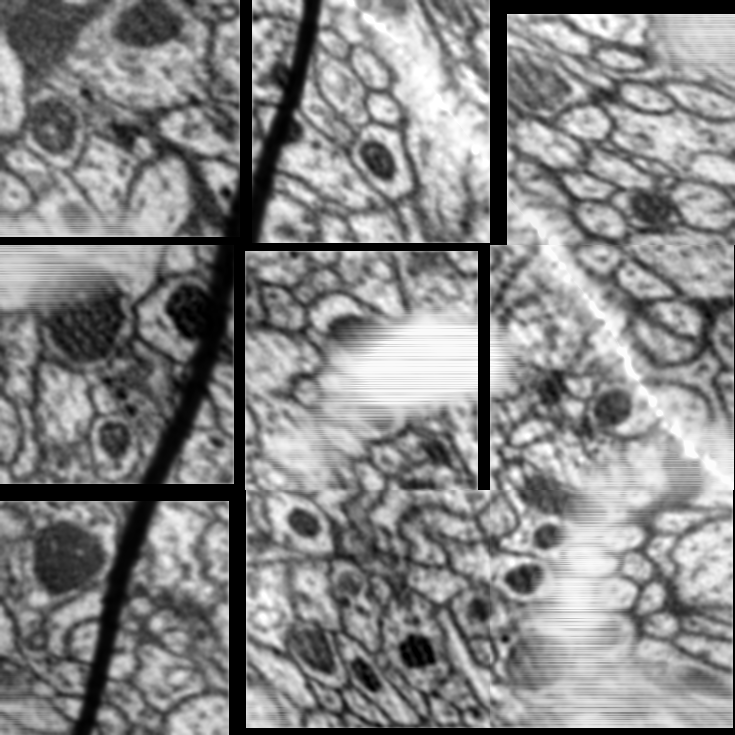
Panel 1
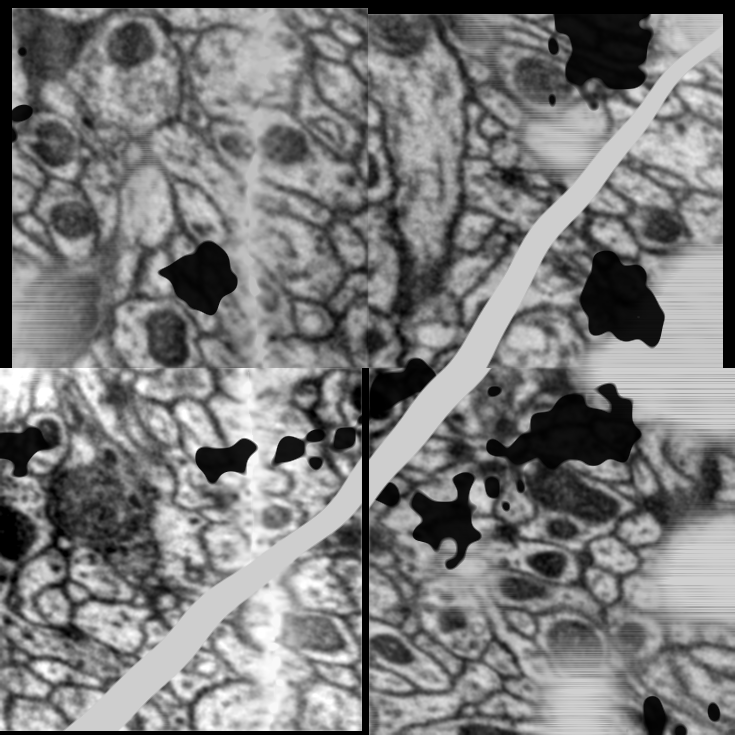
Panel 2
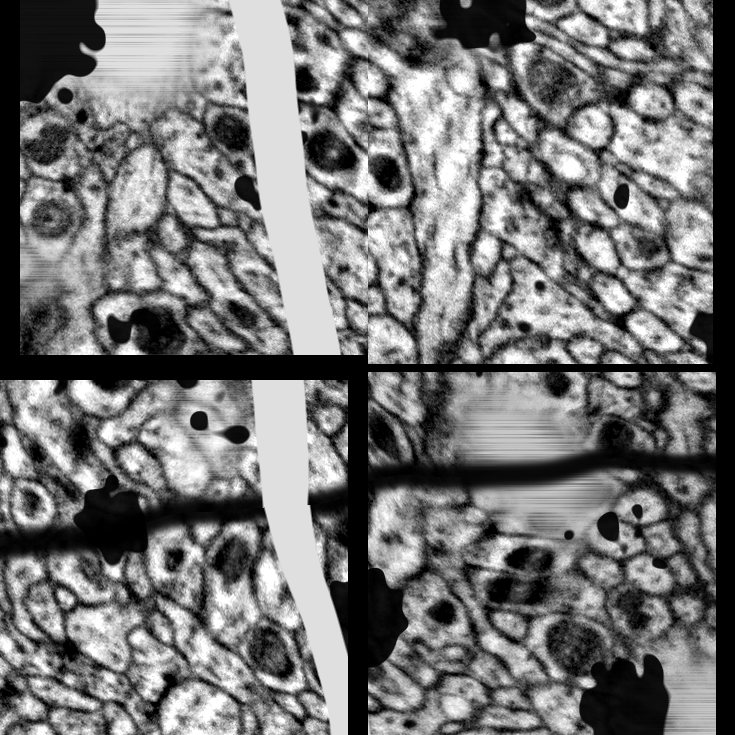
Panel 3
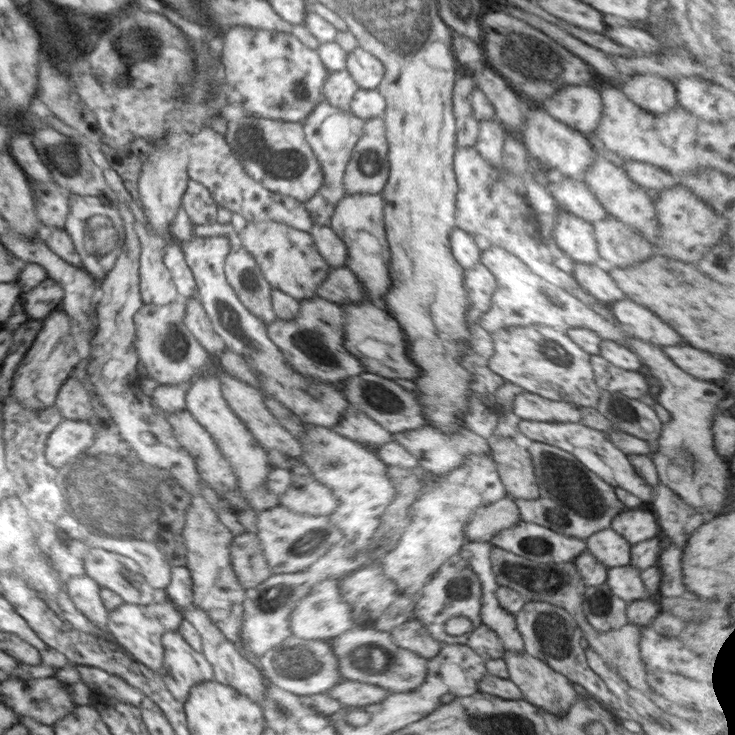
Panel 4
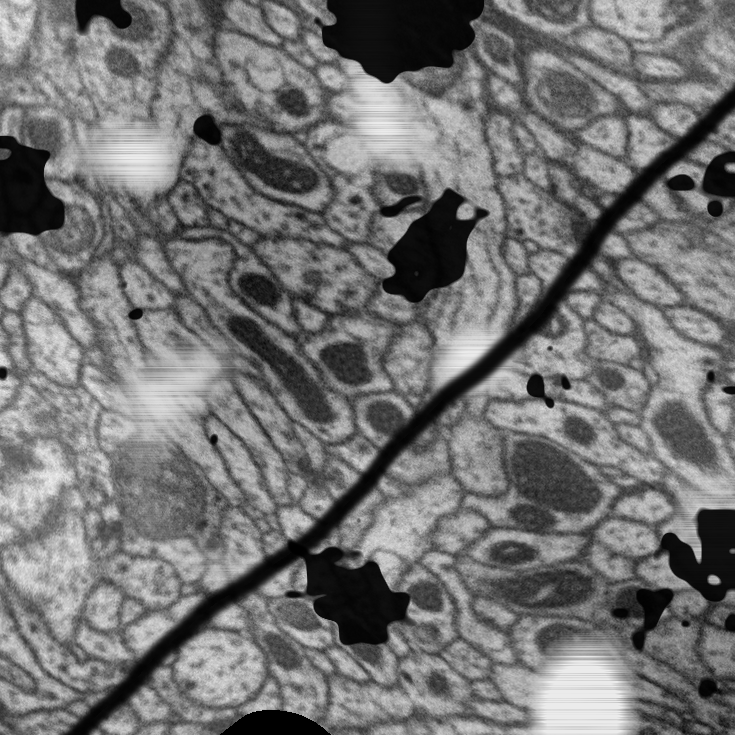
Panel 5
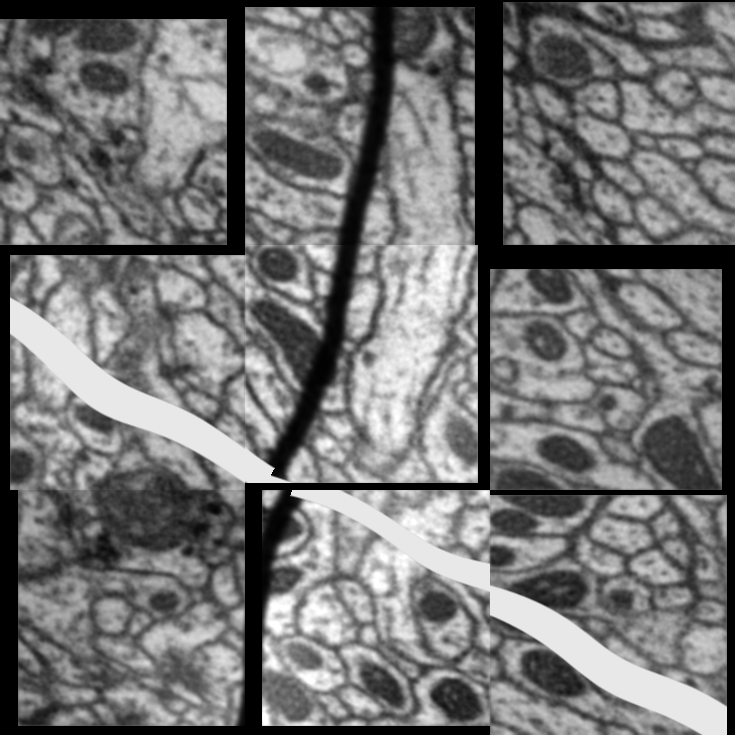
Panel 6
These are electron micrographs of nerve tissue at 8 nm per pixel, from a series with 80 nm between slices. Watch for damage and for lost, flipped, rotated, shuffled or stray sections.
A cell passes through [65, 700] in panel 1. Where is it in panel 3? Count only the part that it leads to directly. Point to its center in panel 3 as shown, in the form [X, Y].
[52, 692]

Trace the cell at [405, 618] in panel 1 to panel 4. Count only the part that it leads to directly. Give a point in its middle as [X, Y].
[450, 593]

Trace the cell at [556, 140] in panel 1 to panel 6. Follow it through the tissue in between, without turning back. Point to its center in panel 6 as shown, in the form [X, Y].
[608, 140]

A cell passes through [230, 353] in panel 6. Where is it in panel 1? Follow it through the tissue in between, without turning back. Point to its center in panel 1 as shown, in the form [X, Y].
[179, 319]

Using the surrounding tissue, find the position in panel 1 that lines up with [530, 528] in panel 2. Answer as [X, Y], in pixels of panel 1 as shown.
[509, 537]

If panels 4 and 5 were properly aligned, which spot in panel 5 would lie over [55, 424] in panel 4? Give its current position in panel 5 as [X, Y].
[95, 410]

